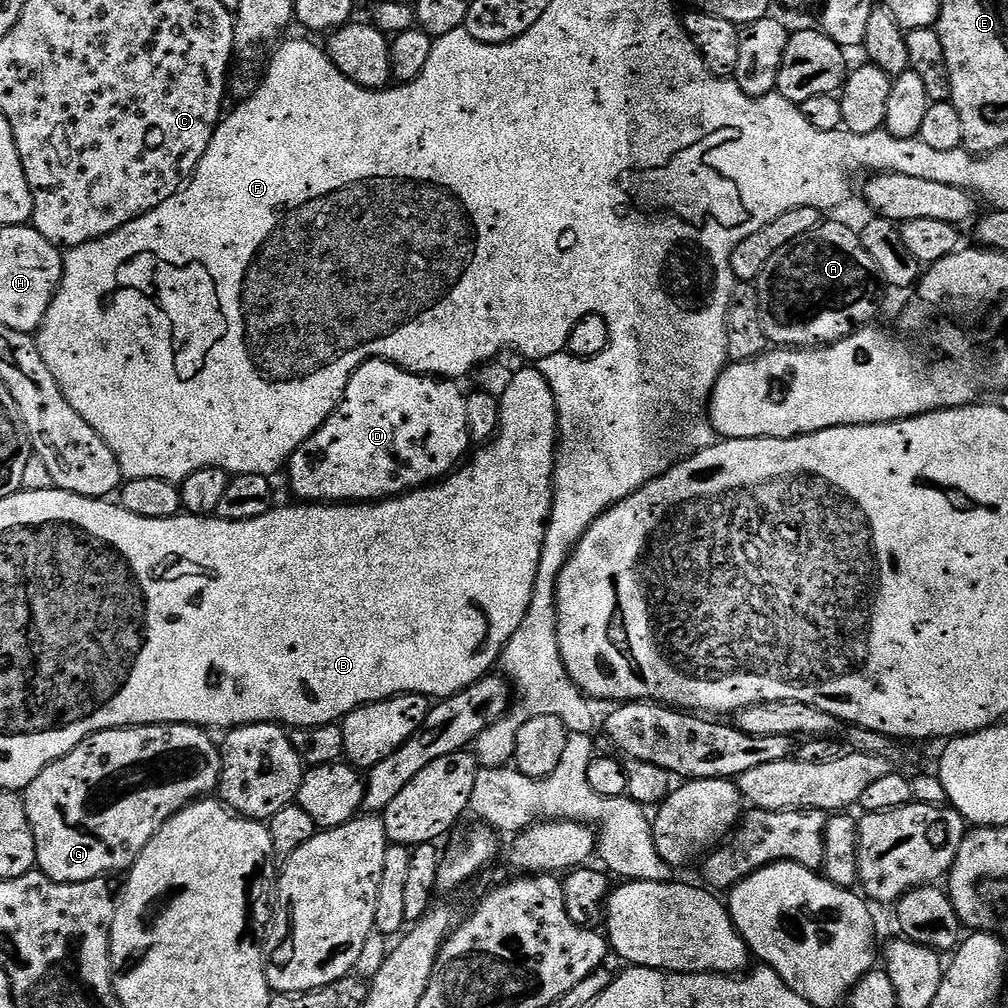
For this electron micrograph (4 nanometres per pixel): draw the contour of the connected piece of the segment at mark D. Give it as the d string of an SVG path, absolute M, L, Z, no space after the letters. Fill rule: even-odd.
M367 360L365 364L358 366L346 386L340 404L332 411L330 418L326 418L324 425L313 436L306 438L306 442L302 442L302 446L298 446L298 450L288 459L286 473L288 472L288 484L296 495L293 497L297 501L313 504L370 504L377 500L388 500L392 496L403 496L406 492L413 492L416 488L445 479L465 459L469 451L468 444L470 445L466 426L466 396L463 391L460 393L456 384L459 383L452 378L433 378L427 374L408 372L397 364L391 364L389 360Z

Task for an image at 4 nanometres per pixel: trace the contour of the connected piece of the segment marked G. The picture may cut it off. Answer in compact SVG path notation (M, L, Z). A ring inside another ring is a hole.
M138 724L131 728L111 728L105 732L96 732L88 736L70 754L66 754L60 760L54 761L34 782L30 782L23 789L22 795L26 806L26 818L30 822L30 830L34 834L34 846L36 847L36 868L43 872L54 882L63 884L77 884L87 880L99 880L107 877L107 872L120 872L131 869L132 863L142 854L142 850L166 826L171 816L178 814L188 804L195 800L211 797L220 787L220 771L222 770L221 749L215 748L207 738L203 727L195 724Z

